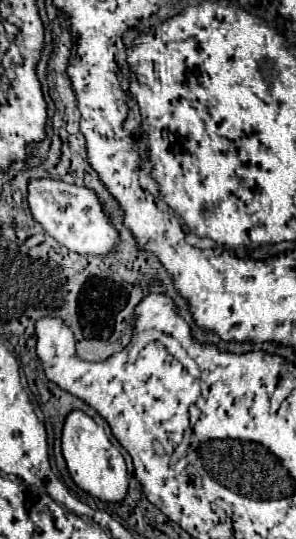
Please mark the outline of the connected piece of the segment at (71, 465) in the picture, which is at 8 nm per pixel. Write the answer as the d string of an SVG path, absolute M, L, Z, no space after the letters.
M72 411L64 423L62 431L62 453L70 471L70 477L74 483L90 493L92 497L98 497L100 501L122 501L128 491L128 479L126 479L126 463L120 451L114 451L114 445L106 437L104 429L86 413Z

